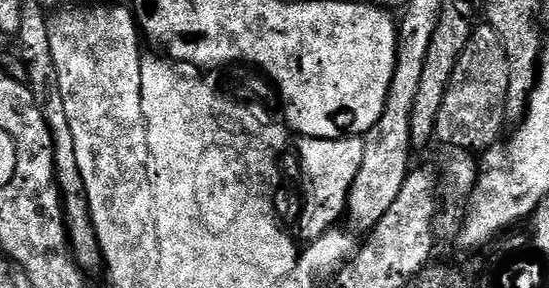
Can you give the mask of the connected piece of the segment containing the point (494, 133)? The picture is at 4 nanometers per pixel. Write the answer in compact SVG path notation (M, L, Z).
M488 25L474 27L437 114L436 138L441 138L446 148L470 153L484 153L498 146L502 142L501 130L505 127L505 110L509 107L509 87L509 62L499 33Z

